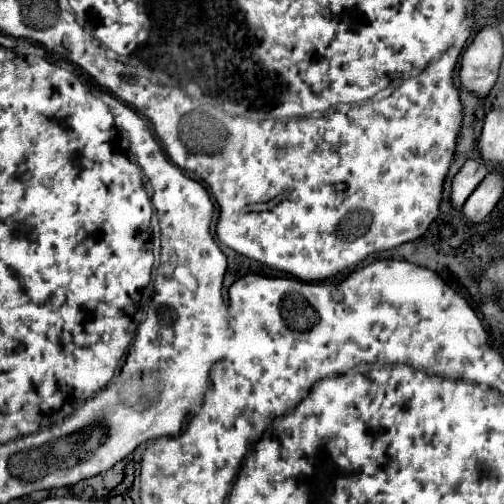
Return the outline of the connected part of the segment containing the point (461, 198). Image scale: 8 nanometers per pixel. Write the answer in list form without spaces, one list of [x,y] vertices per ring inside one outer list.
[[[469,159],[469,161],[465,161],[465,165],[461,167],[461,171],[453,177],[451,205],[453,207],[463,207],[465,199],[485,179],[487,173],[489,173],[489,167],[483,165],[481,159]]]

